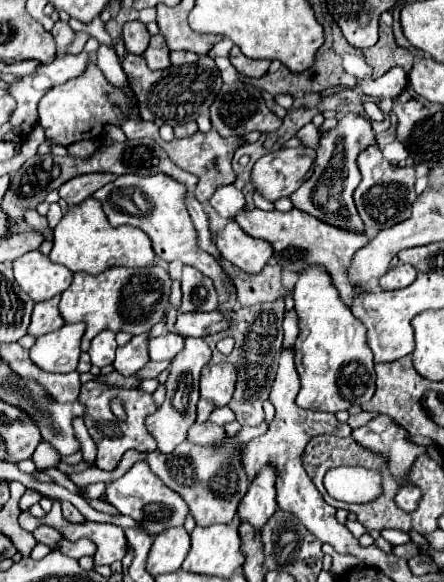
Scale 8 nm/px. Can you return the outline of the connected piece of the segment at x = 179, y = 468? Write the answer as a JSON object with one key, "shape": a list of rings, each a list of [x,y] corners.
{"shape":[[[265,423],[259,427],[241,427],[241,431],[233,437],[227,437],[225,443],[221,443],[221,447],[201,447],[195,443],[181,443],[173,453],[163,455],[161,451],[153,451],[153,453],[137,453],[137,451],[127,451],[119,463],[119,467],[115,471],[103,471],[103,469],[87,469],[87,471],[79,471],[79,473],[67,473],[67,477],[77,485],[77,487],[87,487],[89,483],[111,483],[117,477],[121,477],[125,471],[129,471],[129,467],[135,461],[149,461],[151,471],[173,491],[177,491],[185,503],[189,505],[189,511],[195,519],[197,525],[207,527],[213,523],[231,523],[235,513],[237,513],[237,505],[239,501],[245,497],[245,491],[249,487],[249,477],[245,475],[245,465],[241,463],[241,447],[245,447],[245,443],[249,443],[251,439],[263,435],[267,431]]]}

